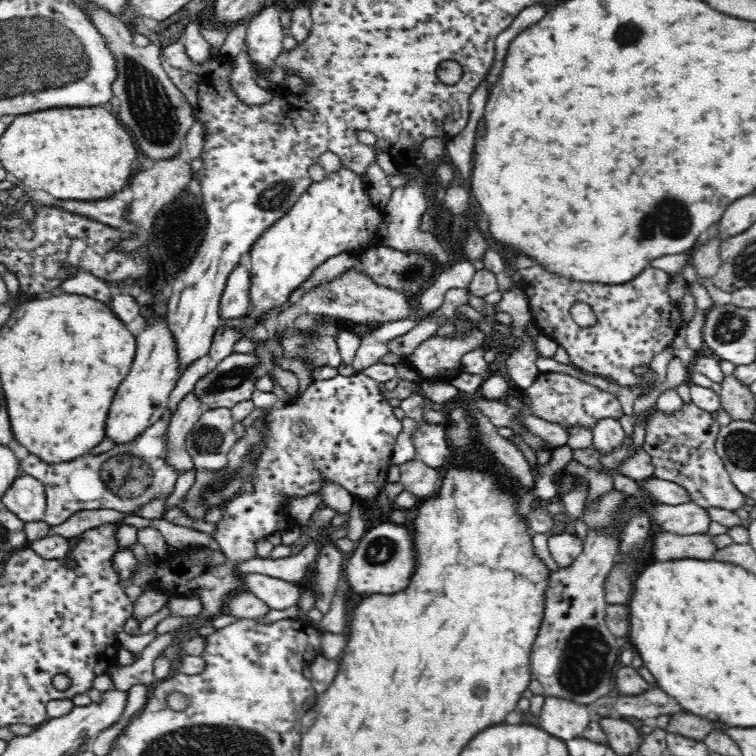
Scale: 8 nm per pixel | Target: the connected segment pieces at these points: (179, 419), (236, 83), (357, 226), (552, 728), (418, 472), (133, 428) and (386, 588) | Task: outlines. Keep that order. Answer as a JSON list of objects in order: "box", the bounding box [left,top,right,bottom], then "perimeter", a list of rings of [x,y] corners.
[{"box":[166,391,205,473],"perimeter":[[[191,391],[180,400],[170,418],[166,451],[168,451],[168,461],[179,473],[195,468],[190,455],[185,451],[185,440],[186,435],[194,428],[194,424],[200,420],[205,410],[200,397]]]},{"box":[228,48,275,107],"perimeter":[[[243,48],[235,60],[228,82],[237,100],[248,107],[265,106],[272,103],[275,95],[262,90],[254,80],[250,60],[246,49]]]},{"box":[224,165,384,342],"perimeter":[[[344,165],[328,173],[323,181],[312,181],[294,206],[253,244],[249,252],[252,260],[250,312],[240,320],[228,320],[224,326],[250,325],[244,337],[249,337],[252,342],[268,340],[271,335],[266,328],[255,324],[258,315],[283,305],[290,292],[328,258],[344,252],[359,255],[374,246],[382,246],[380,226],[384,209],[372,201],[368,188],[363,175]]]},{"box":[539,695,592,740],"perimeter":[[[547,695],[539,716],[544,731],[562,740],[578,738],[592,721],[586,706]]]},{"box":[399,458,440,500],"perimeter":[[[416,458],[399,465],[400,479],[405,490],[421,500],[431,497],[439,488],[440,470],[433,469]]]},{"box":[103,318,181,447],"perimeter":[[[153,318],[146,323],[144,334],[138,336],[138,354],[132,364],[132,370],[126,382],[122,382],[122,386],[118,388],[106,418],[103,438],[111,442],[110,447],[130,444],[150,426],[154,426],[168,409],[168,397],[181,376],[173,334],[170,334],[167,322],[164,323],[160,318]]]},{"box":[346,520,414,595],"perimeter":[[[384,520],[367,531],[355,544],[354,554],[346,565],[347,581],[353,592],[364,595],[394,594],[408,586],[414,574],[414,549],[411,545],[411,527],[394,525]]]}]

